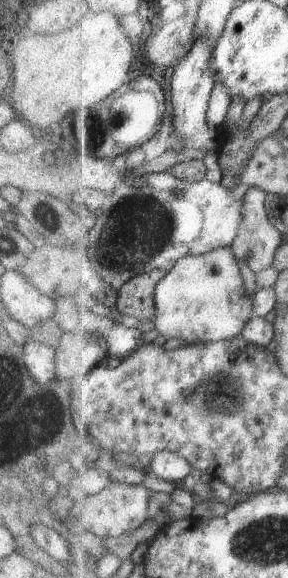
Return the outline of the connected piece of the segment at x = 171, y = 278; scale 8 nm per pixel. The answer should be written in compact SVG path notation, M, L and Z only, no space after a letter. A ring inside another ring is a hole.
M222 247L203 255L182 257L172 270L167 271L155 288L155 307L157 313L153 318L154 328L166 338L182 338L186 344L210 344L240 336L247 324L254 318L254 294L248 294L246 282L240 278L238 256L230 247Z

